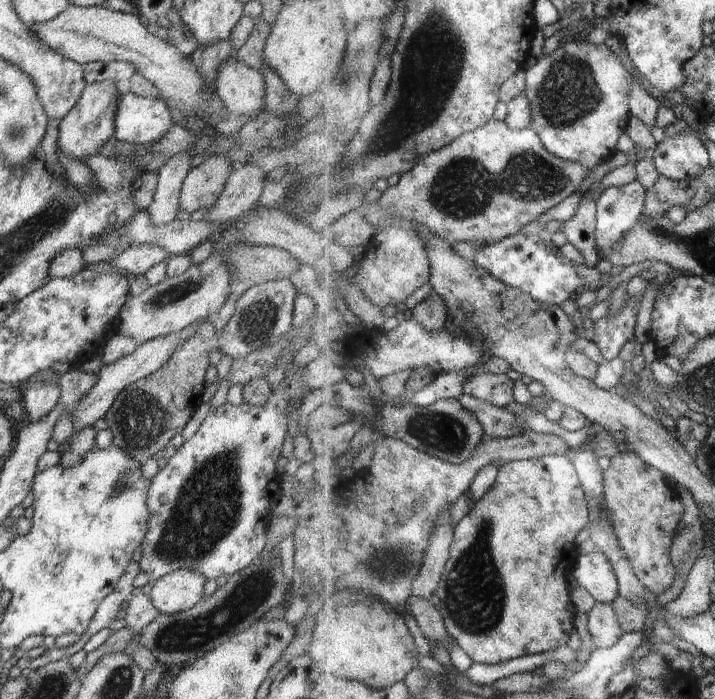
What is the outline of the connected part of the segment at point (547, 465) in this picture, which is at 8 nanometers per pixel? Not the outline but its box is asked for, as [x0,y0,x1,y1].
[437,453,591,664]

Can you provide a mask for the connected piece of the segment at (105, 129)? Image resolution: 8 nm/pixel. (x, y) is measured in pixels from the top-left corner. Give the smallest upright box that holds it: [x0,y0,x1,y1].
[58,80,119,160]

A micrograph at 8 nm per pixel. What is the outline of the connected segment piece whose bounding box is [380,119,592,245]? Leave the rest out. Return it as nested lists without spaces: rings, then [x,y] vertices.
[[[492,119],[486,126],[463,134],[454,143],[422,159],[410,172],[400,176],[398,184],[384,192],[380,204],[386,210],[426,224],[452,244],[476,242],[493,245],[520,234],[518,232],[524,226],[542,220],[546,212],[574,196],[590,172],[592,169],[580,162],[568,162],[552,154],[533,127],[516,130],[506,120]]]

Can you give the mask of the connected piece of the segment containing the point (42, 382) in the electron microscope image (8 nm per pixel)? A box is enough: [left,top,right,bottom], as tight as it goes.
[23,369,61,422]

